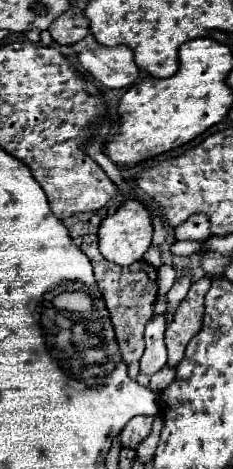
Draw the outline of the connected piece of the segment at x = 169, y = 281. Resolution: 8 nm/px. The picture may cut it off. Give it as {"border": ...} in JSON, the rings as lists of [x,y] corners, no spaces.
{"border":[[[162,264],[162,266],[158,268],[158,286],[160,286],[160,288],[158,288],[158,294],[164,296],[164,294],[172,288],[174,280],[176,280],[176,270],[174,270],[172,266]]]}

